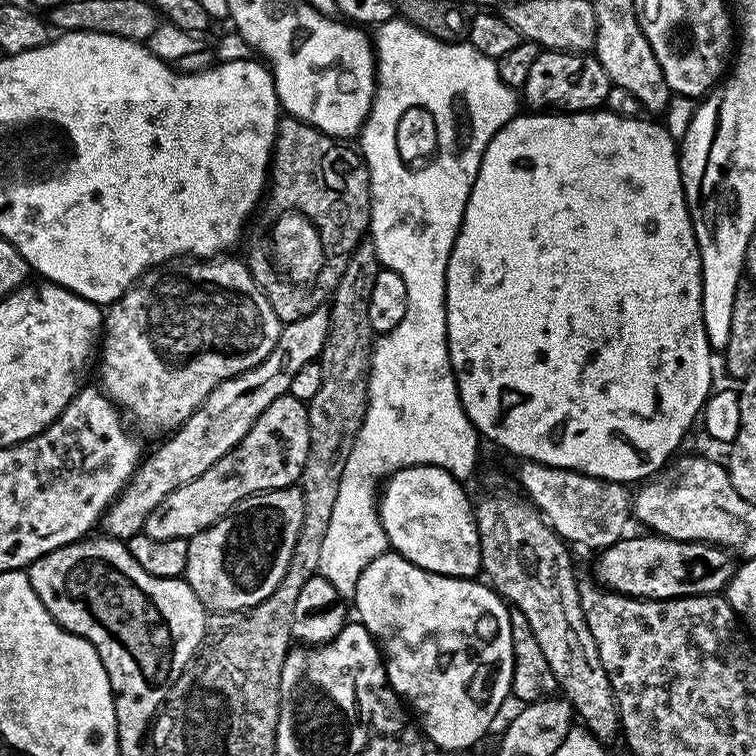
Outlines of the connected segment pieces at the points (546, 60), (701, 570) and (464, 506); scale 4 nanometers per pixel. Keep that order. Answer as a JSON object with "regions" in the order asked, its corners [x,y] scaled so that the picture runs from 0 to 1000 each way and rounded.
{"regions":[[[[717,66],[690,118],[690,132],[709,151],[750,151],[780,148],[802,139],[802,124],[812,115],[796,82],[787,73],[771,69]]],[[[831,706],[806,725],[792,726],[790,735],[794,737],[788,741],[786,766],[795,778],[845,794],[896,794],[903,788],[956,784],[967,770],[968,761],[974,758],[976,746],[970,731],[960,725],[951,725],[948,720],[931,720],[927,714],[884,714],[866,706],[852,708],[857,709]]],[[[554,614],[520,624],[500,656],[503,689],[511,701],[517,729],[528,730],[532,738],[565,757],[610,765],[628,763],[636,755],[635,713],[630,700],[627,667],[623,660],[619,663],[614,646],[615,642],[602,635],[589,619],[575,619],[571,614]]]]}

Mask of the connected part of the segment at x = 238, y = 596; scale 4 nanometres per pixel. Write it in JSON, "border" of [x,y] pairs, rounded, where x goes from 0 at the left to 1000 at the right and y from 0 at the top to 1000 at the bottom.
{"border":[[[396,644],[364,646],[360,651],[341,651],[337,656],[316,661],[310,680],[295,683],[287,693],[279,693],[276,698],[249,714],[242,766],[249,769],[276,811],[321,810],[362,786],[368,770],[373,770],[384,749],[384,738],[394,717],[394,701],[399,701],[401,679],[402,660]]]}

